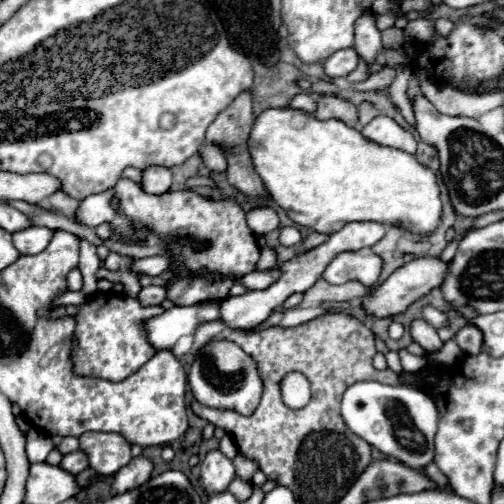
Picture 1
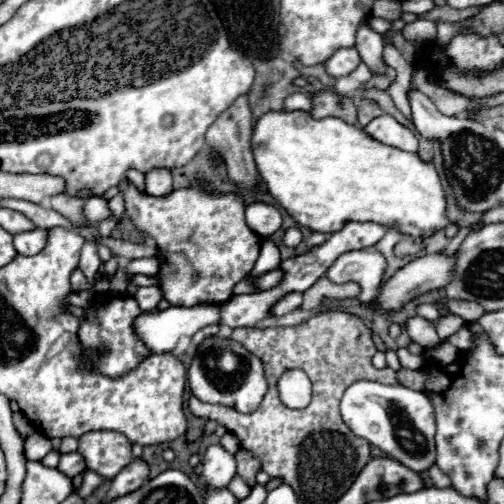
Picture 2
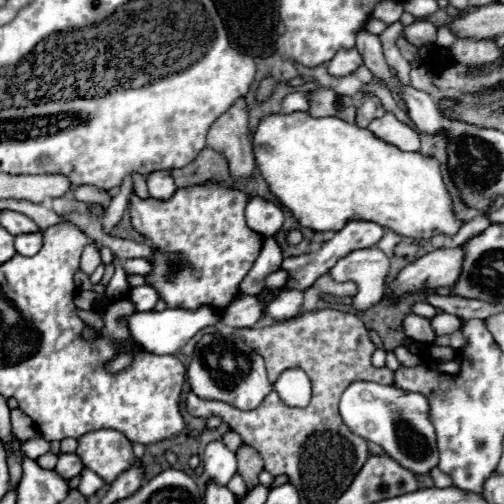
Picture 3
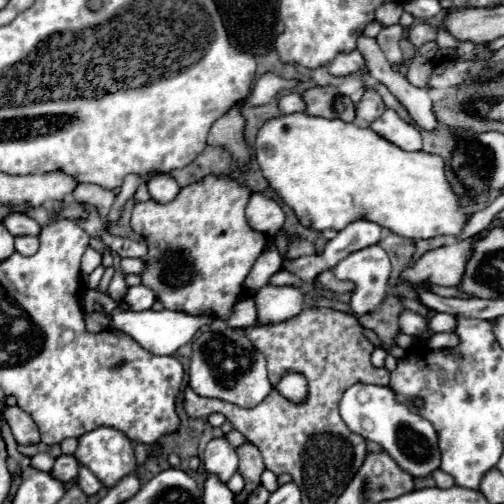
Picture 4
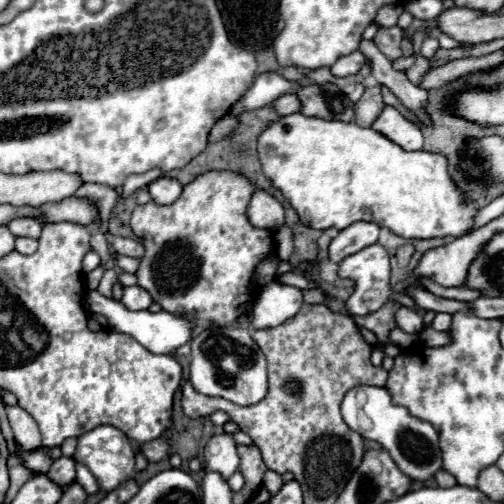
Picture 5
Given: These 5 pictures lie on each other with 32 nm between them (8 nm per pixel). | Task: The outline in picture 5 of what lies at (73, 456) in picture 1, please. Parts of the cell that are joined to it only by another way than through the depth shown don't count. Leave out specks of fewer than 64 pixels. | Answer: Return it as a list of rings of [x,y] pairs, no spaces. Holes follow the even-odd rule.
[[[60,456],[58,460],[54,460],[48,476],[60,484],[60,486],[68,486],[74,482],[76,478],[76,462],[74,458],[68,458],[68,456]]]

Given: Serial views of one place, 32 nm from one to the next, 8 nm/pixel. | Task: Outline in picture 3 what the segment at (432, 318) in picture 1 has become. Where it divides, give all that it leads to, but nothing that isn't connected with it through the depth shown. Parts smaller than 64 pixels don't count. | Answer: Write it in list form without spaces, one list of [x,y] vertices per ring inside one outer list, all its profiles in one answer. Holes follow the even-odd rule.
[[[418,302],[414,304],[412,306],[412,311],[415,314],[425,317],[429,320],[431,320],[433,317],[437,315],[437,310],[426,302]]]

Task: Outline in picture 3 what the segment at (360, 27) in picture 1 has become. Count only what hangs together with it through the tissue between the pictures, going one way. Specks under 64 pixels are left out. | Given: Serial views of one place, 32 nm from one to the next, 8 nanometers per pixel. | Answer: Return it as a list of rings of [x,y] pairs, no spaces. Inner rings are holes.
[[[362,28],[358,32],[358,38],[356,38],[356,50],[364,58],[364,64],[374,74],[374,78],[386,80],[388,88],[398,86],[398,78],[392,78],[390,68],[388,68],[388,64],[386,64],[386,60],[382,56],[382,42],[380,42],[380,38],[376,34],[370,34],[366,28]]]

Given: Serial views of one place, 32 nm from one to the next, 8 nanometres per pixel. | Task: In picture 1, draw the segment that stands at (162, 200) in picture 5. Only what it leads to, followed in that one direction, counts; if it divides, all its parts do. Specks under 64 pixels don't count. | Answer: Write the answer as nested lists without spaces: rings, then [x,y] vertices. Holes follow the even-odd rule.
[[[148,166],[142,170],[142,190],[148,194],[164,194],[170,190],[172,172],[164,166]],[[170,176],[170,180],[168,180]]]

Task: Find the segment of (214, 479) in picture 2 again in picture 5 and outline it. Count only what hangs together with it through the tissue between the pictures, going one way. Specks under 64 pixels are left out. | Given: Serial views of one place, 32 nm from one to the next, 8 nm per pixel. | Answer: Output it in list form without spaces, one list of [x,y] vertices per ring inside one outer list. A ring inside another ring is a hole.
[[[230,434],[212,436],[210,442],[206,444],[204,458],[206,458],[206,470],[218,472],[224,480],[228,480],[238,470],[240,464],[236,454],[236,444]]]

